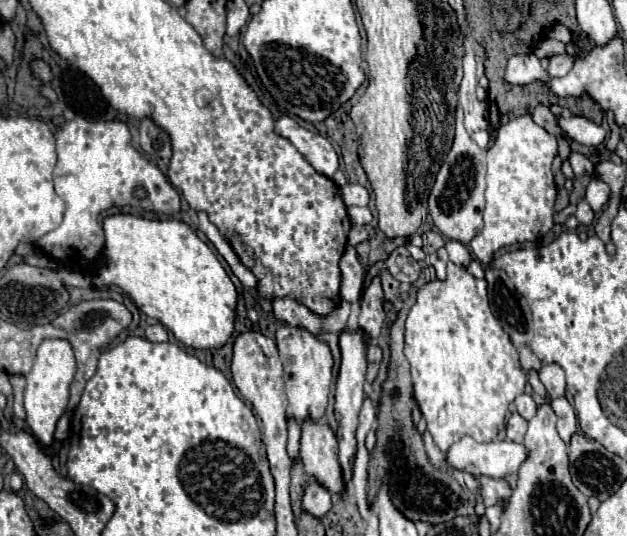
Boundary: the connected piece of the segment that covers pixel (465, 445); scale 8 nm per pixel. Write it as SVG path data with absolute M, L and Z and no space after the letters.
M506 426L498 433L492 443L478 443L472 437L462 437L448 449L448 463L472 475L486 475L494 479L518 473L520 465L528 459L528 451L522 443L514 443L507 437Z

